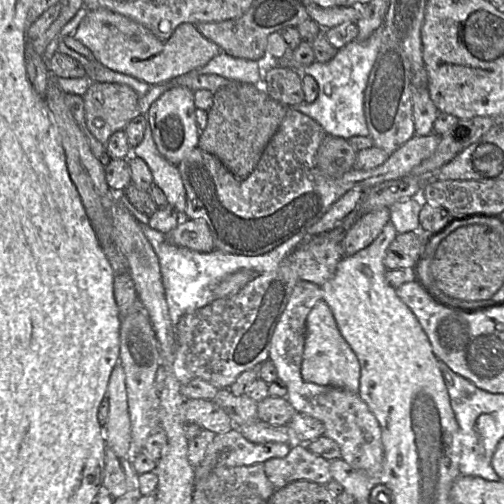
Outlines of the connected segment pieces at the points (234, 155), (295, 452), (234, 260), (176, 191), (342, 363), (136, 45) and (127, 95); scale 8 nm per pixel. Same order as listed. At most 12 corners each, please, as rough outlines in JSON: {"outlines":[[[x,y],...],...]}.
{"outlines":[[[260,85],[213,93],[198,148],[246,179],[287,106]],[[307,445],[263,463],[275,490],[332,481],[329,461]],[[148,224],[175,337],[181,316],[214,301],[242,269],[274,271],[309,238],[299,232],[265,254],[193,251]],[[148,119],[144,138],[132,148],[152,173],[168,204],[184,216],[186,192],[177,165],[158,151]],[[323,300],[306,319],[305,382],[359,392],[360,364]],[[89,10],[73,37],[106,68],[149,85],[222,52],[193,23],[161,40]],[[92,82],[86,125],[105,146],[138,114],[125,84]]]}

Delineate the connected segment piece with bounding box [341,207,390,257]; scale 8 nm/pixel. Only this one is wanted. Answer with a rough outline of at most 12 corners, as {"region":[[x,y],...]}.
{"region":[[387,207],[360,216],[341,242],[343,257],[369,246],[390,222]]}

